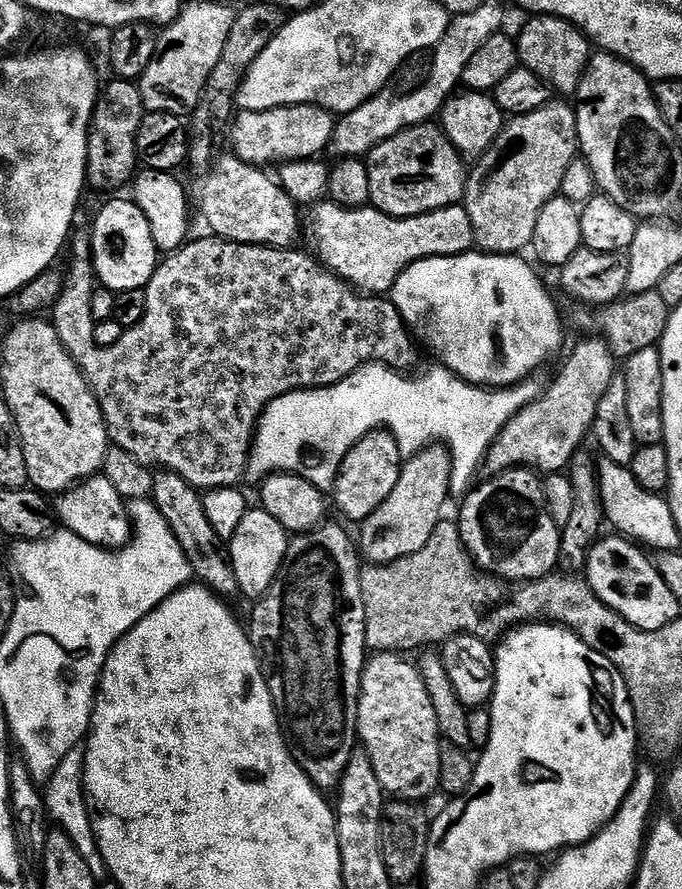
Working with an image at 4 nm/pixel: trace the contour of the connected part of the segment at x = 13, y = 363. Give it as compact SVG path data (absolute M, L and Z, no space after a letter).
M22 318L9 327L2 341L4 347L4 388L2 394L8 399L16 424L20 445L24 447L24 466L27 475L32 475L31 483L44 490L62 488L68 490L73 485L99 473L104 467L104 459L110 447L108 426L104 423L104 409L83 368L73 359L56 325L51 319Z

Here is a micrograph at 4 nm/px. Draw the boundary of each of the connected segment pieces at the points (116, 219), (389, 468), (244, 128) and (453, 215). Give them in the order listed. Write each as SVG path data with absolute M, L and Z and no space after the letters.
M135 199L112 200L100 208L96 221L90 227L92 264L95 279L115 293L135 287L147 288L156 273L158 249L150 222Z
M377 430L368 433L367 436L363 436L348 451L340 467L340 473L336 475L334 489L336 488L337 502L344 507L344 512L350 519L357 520L357 522L367 520L370 514L374 514L374 510L378 510L378 506L382 506L382 502L386 502L386 498L390 498L390 490L394 490L394 486L398 486L398 478L400 477L402 467L400 447L402 447L401 441L391 431Z
M288 102L283 106L252 106L249 112L235 117L236 129L232 140L236 143L235 155L249 164L268 166L271 160L291 162L320 154L324 147L333 143L337 121L316 102Z
M327 198L321 204L316 204L312 208L312 213L306 216L306 232L312 235L312 240L316 243L314 249L315 255L331 271L335 272L337 276L343 278L347 283L355 286L357 289L363 290L368 294L384 294L391 289L392 284L402 273L415 262L421 260L423 256L455 256L458 252L467 252L474 244L474 231L472 229L472 216L469 214L467 207L463 203L452 204L448 208L438 208L431 212L423 212L420 215L412 216L398 216L390 212L384 211L382 208L375 206L345 206L343 203L337 202L335 199Z

